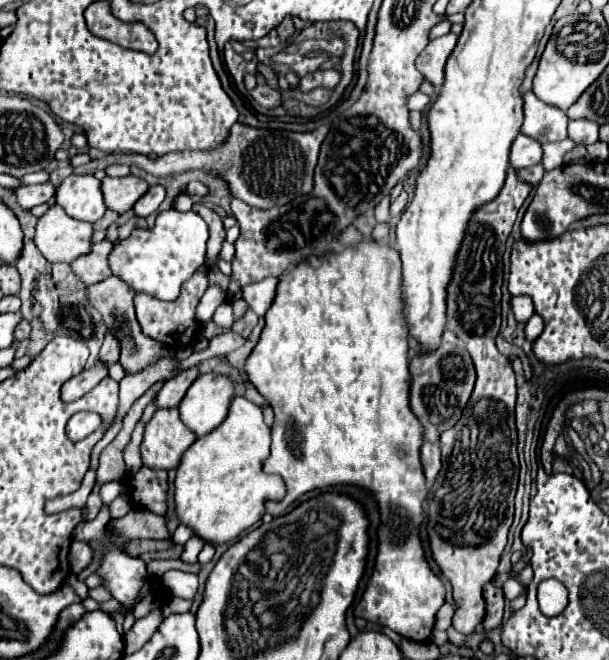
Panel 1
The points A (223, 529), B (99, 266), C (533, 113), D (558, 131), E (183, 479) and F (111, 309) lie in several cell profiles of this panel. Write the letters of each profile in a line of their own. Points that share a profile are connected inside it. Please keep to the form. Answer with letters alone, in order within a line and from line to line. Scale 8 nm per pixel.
A E
B
C D
F

